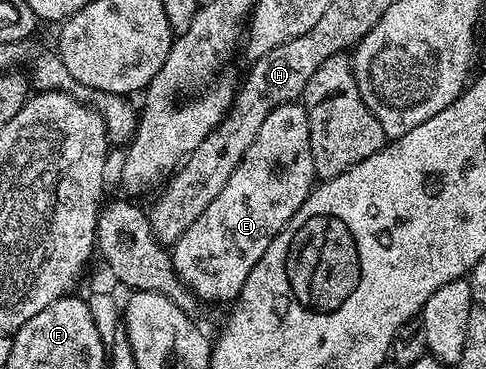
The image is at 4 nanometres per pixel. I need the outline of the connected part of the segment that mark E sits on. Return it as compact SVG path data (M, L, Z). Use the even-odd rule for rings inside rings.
M295 101L272 109L240 165L224 189L216 193L216 201L172 245L174 268L183 285L201 302L233 304L248 281L248 273L264 257L274 236L304 205L315 183L305 106Z

